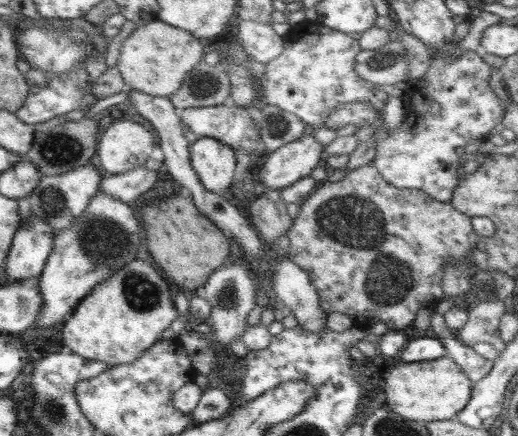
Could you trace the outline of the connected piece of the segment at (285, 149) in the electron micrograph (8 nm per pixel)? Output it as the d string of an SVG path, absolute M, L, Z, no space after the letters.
M310 131L296 141L284 144L267 153L267 159L258 172L266 189L287 188L322 165L325 151Z

